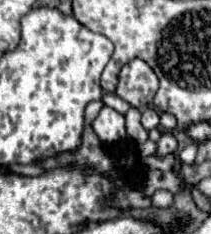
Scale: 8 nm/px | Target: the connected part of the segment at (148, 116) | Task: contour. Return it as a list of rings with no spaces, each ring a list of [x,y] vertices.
[[[151,107],[143,109],[141,123],[143,123],[143,127],[145,127],[147,131],[149,131],[149,129],[155,129],[155,127],[159,125],[159,115],[157,115],[157,111],[155,111],[155,109],[151,109]]]

